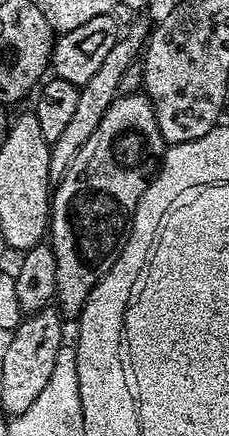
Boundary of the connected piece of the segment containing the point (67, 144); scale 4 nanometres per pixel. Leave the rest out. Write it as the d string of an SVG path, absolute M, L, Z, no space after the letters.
M143 21L133 22L128 29L126 26L125 32L117 39L117 43L113 43L109 56L101 63L100 69L89 78L89 83L79 86L77 108L75 108L70 122L65 126L65 132L56 141L50 142L51 154L49 155L48 175L52 182L58 183L63 178L69 163L73 163L73 155L77 155L77 151L81 151L85 139L89 139L89 135L93 135L93 131L97 131L97 123L101 123L105 111L109 111L115 98L120 96L118 91L120 78L128 70L129 65L137 61L148 36L149 25Z

